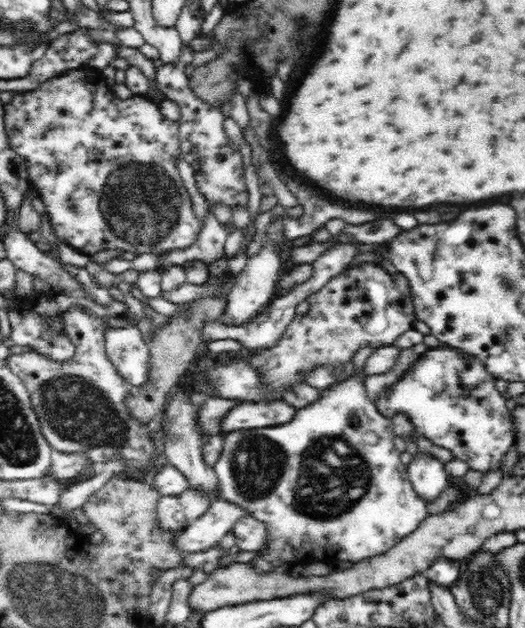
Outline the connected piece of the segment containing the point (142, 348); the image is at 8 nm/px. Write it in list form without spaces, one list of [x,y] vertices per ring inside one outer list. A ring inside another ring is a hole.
[[[136,326],[124,329],[107,327],[104,332],[104,346],[108,358],[115,364],[122,378],[134,388],[146,384],[150,349]]]

